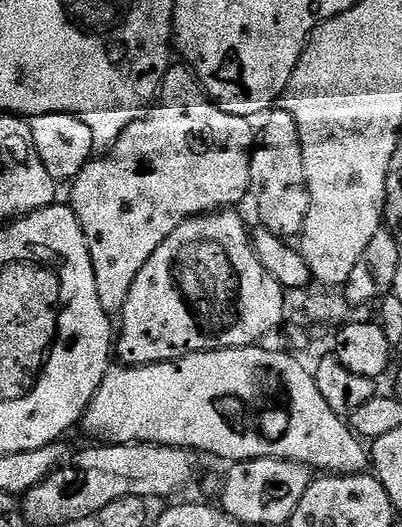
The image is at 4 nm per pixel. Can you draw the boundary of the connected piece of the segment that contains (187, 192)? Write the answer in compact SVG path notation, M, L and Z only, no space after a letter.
M169 66L168 72L164 75L164 81L160 85L158 101L153 102L147 108L149 111L141 119L133 118L124 128L124 132L117 137L110 150L101 154L104 155L101 159L96 157L89 161L82 169L82 173L78 173L78 177L71 180L70 183L70 188L72 187L70 206L74 217L78 217L78 225L82 225L82 233L86 237L86 245L90 249L90 261L94 265L94 281L98 281L98 301L102 301L102 309L106 309L109 317L119 316L123 312L126 301L130 297L130 289L134 285L138 273L142 273L142 265L146 265L146 261L150 261L150 257L154 257L158 245L162 245L162 241L166 241L166 237L170 237L170 233L174 233L174 229L178 229L178 225L182 225L187 219L192 219L196 215L207 215L214 211L228 209L236 205L232 203L240 203L243 199L245 202L249 198L250 161L254 146L254 127L253 131L251 127L253 124L234 113L226 113L207 98L191 66L176 66Z

